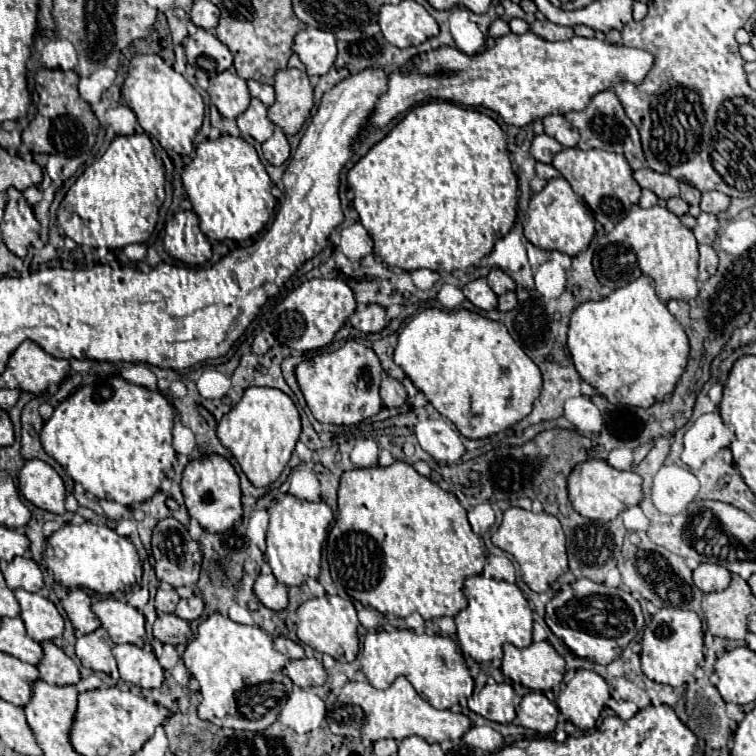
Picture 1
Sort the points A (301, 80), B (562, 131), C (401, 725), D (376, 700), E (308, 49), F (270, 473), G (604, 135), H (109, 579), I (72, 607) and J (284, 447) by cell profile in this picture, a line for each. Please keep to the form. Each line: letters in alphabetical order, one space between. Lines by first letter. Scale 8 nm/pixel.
A
B
C D
E
F J
G
H
I

